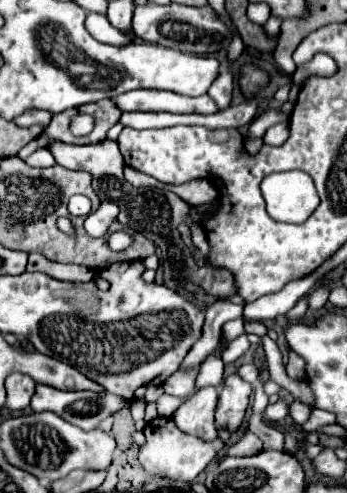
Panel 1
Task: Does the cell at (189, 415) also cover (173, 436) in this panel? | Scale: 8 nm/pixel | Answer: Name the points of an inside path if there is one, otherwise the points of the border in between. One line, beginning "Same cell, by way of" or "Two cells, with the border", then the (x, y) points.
Two cells, with the border (172, 418), (175, 421), (175, 425), (181, 431), (195, 437), (200, 437), (205, 441), (213, 440), (218, 436)

